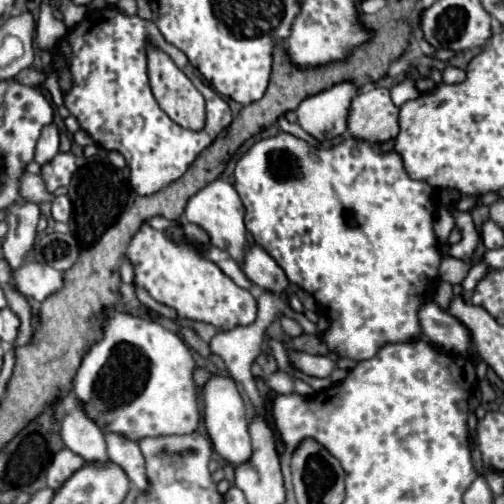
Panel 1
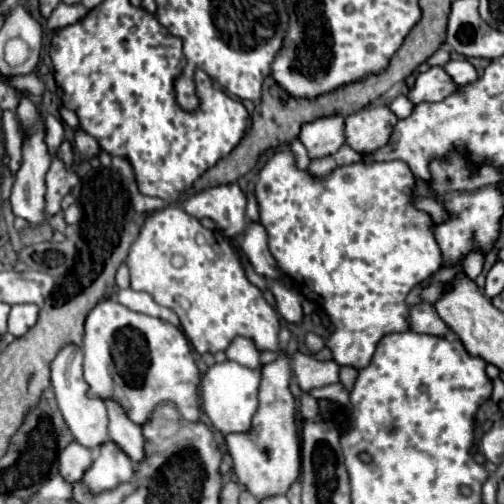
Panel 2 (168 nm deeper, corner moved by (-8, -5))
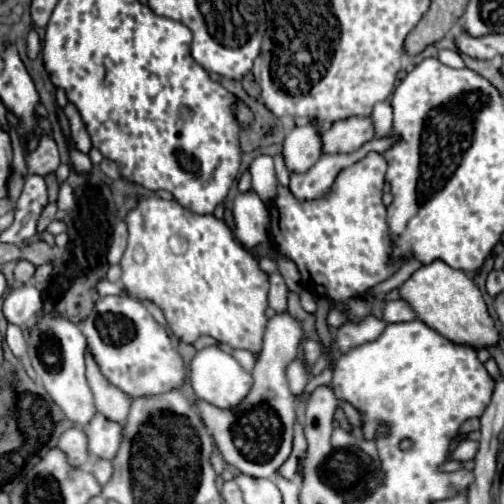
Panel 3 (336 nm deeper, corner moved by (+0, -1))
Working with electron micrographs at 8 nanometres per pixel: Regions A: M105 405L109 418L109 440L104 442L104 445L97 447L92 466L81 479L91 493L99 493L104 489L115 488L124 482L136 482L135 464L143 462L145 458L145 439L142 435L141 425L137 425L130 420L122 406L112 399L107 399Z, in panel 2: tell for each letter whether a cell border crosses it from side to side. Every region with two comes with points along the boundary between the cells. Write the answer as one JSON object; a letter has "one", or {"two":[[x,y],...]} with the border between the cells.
{"A":{"two":[[109,440],[113,441],[134,464]]}}

